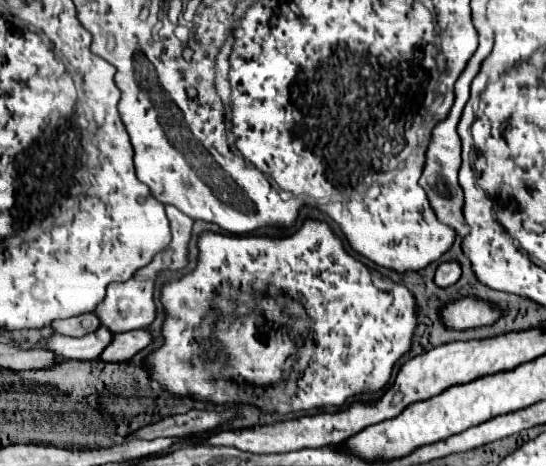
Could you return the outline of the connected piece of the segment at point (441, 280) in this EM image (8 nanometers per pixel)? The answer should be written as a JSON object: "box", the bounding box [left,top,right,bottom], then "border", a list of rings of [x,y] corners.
{"box":[435,261,461,287],"border":[[[449,261],[449,263],[441,263],[435,271],[435,283],[437,287],[449,287],[453,285],[457,279],[461,277],[461,267],[459,263],[455,261]]]}

